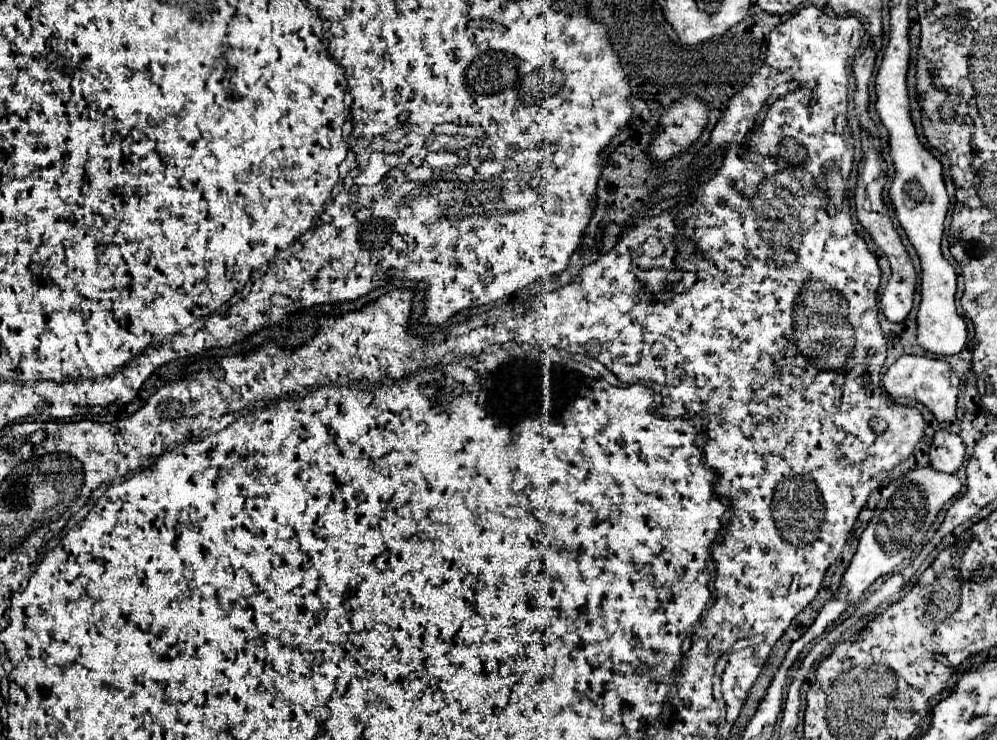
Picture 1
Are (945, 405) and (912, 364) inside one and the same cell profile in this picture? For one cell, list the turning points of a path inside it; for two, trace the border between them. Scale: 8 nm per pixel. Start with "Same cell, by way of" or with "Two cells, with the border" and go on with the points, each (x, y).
Same cell, by way of (932, 381)

